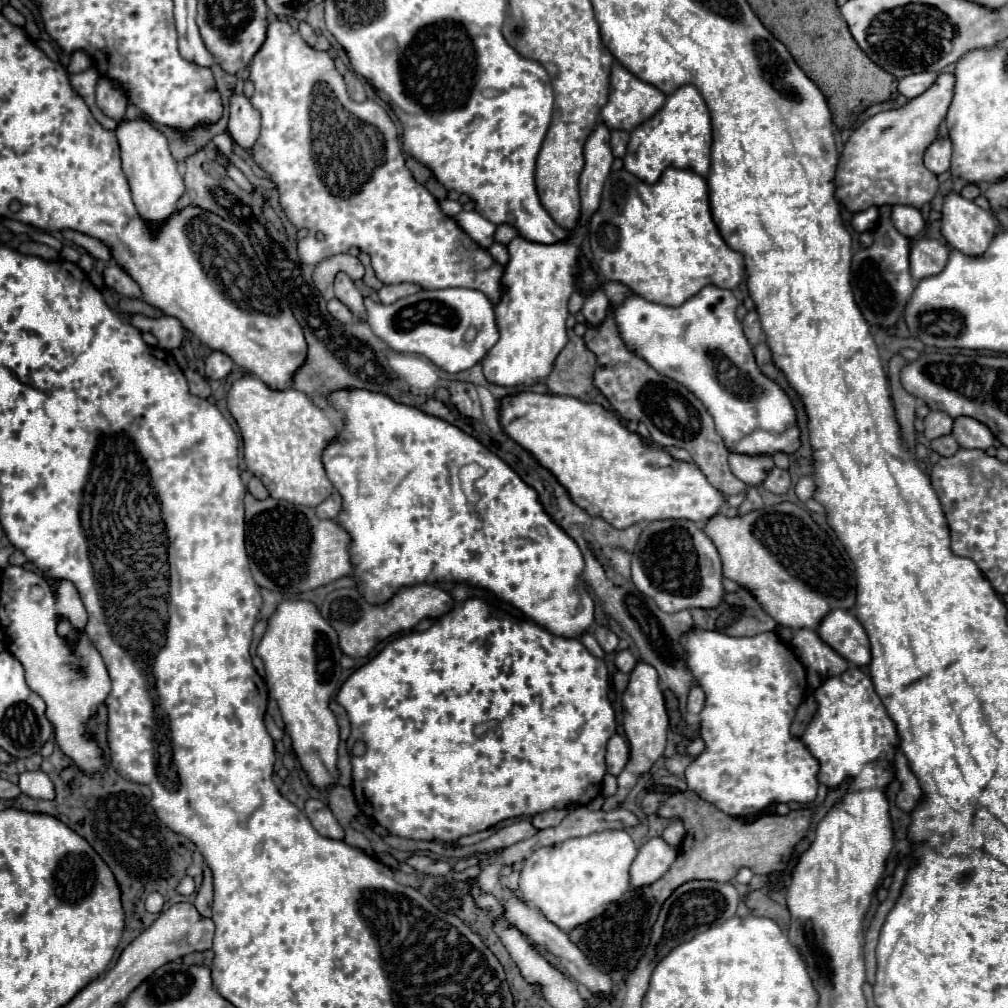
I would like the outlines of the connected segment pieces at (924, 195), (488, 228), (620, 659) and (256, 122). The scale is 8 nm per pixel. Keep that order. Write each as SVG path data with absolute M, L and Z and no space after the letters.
M940 73L936 83L918 95L918 99L908 101L904 107L894 111L884 111L870 117L862 127L858 127L838 161L836 171L836 199L848 207L852 213L866 207L880 205L910 205L922 209L938 191L938 177L928 171L922 163L926 147L936 139L940 121L946 117L954 95L956 77L952 73Z
M460 211L454 221L480 245L480 247L490 247L494 243L494 231L496 225L478 215L476 211Z
M624 649L624 651L618 651L616 655L616 667L624 673L630 673L638 663L638 657L630 651L630 649Z
M232 93L228 101L228 125L226 133L242 149L252 149L260 135L260 115L252 107L250 99L244 93Z

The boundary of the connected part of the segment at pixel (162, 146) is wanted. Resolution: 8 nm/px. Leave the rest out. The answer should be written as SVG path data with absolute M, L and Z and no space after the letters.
M144 117L120 121L116 127L116 139L120 143L122 169L128 179L136 209L150 223L150 227L156 229L158 223L164 223L176 211L176 203L184 193L184 181L178 171L178 163L170 153L168 139L152 125L152 121Z

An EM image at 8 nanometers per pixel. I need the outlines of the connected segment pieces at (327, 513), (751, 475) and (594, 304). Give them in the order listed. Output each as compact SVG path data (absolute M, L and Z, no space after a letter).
M336 491L316 507L316 515L320 519L338 519L340 511L342 511L342 497Z
M730 453L730 471L740 481L744 481L746 485L752 485L752 487L762 485L772 469L774 469L774 461L768 455L764 455L764 457L750 457L750 455Z
M592 289L586 299L584 299L584 307L582 307L582 315L586 317L588 323L602 323L602 319L606 317L606 309L608 309L610 301L608 297L600 291L600 289Z

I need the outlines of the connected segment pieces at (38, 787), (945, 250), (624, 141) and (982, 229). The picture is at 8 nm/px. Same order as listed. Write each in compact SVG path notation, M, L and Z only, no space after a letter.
M26 771L20 775L18 787L22 793L36 797L36 799L52 799L54 797L54 785L50 783L48 775L42 771Z
M918 237L912 241L910 247L910 273L916 281L922 281L930 275L938 275L942 267L946 267L950 257L950 247L930 239L930 237Z
M612 131L610 147L612 147L614 157L622 159L624 153L626 153L626 147L628 147L628 133L626 133L626 131Z
M950 193L942 209L942 235L952 249L964 255L982 255L998 231L990 211L980 209L956 193Z

